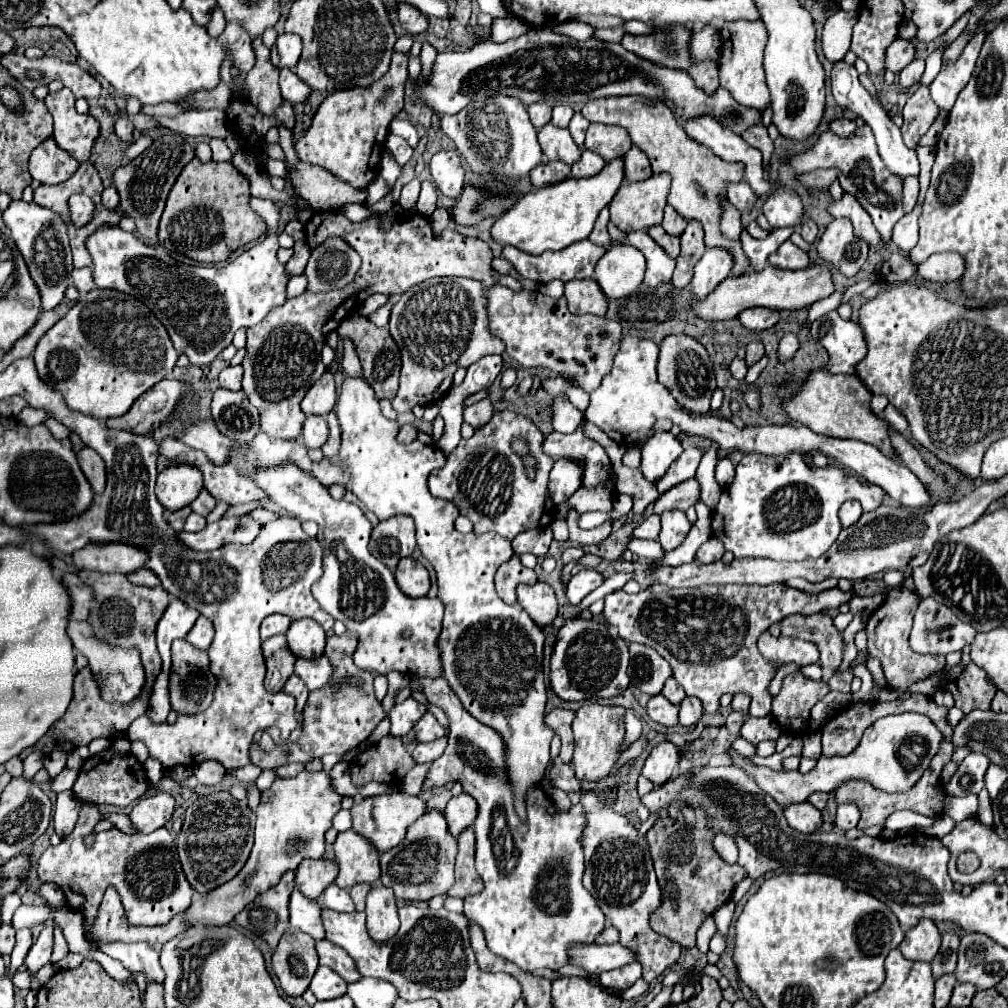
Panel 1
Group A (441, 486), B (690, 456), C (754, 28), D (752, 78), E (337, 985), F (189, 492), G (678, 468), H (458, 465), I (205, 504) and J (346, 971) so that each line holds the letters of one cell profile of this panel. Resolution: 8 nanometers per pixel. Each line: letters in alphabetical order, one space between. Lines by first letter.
A H
B G
C D
E
F
I
J

